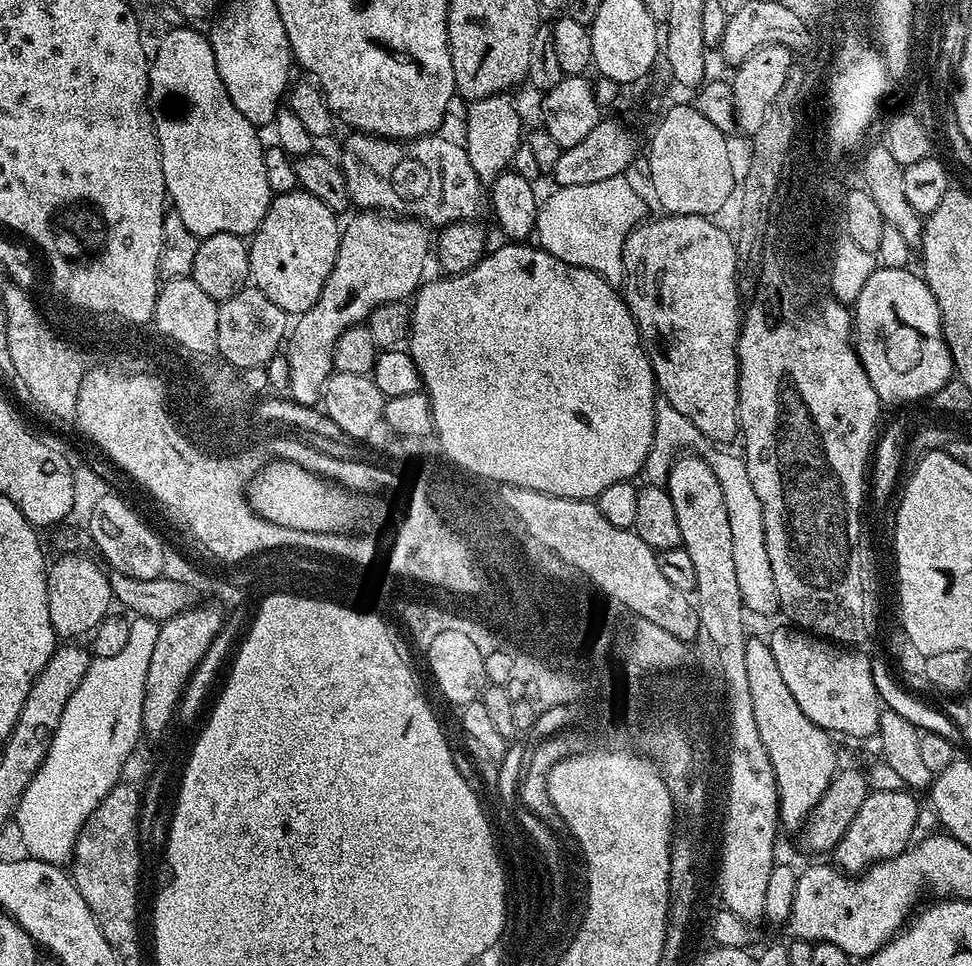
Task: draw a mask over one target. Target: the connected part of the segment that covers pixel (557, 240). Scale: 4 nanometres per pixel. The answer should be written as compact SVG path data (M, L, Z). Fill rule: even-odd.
M624 175L555 191L536 209L535 243L570 266L590 270L614 286L623 285L622 250L632 229L649 215L645 197L634 194Z

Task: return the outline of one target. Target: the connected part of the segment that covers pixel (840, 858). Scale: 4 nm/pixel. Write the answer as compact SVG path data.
M905 789L869 791L866 802L862 802L854 822L846 826L846 834L837 842L834 849L835 867L848 874L859 874L880 860L897 856L913 843L917 835L916 823L920 820L920 808L911 791Z

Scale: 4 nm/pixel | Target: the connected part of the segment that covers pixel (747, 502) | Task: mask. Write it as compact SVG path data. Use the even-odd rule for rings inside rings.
M660 398L656 402L654 414L654 438L652 448L642 469L647 483L660 486L668 479L668 472L678 450L691 450L700 456L714 470L714 478L718 478L718 485L725 496L726 510L729 514L730 531L734 546L734 565L737 571L738 588L741 591L741 602L749 613L757 612L758 615L771 617L780 612L780 599L778 586L774 586L774 570L770 570L770 554L766 554L766 534L762 522L762 502L758 502L758 494L754 494L754 486L750 486L750 474L743 455L732 452L723 452L723 447L717 446L707 436L685 418L678 414L670 402Z

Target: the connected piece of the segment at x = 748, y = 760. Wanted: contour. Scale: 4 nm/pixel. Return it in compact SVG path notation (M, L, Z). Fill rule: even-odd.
M749 719L746 726L748 728L736 728L732 733L726 736L726 745L729 748L729 760L726 769L726 789L728 788L728 805L724 808L724 841L721 842L720 848L718 844L718 854L720 850L720 866L718 862L718 874L720 870L720 896L723 907L729 908L734 914L738 914L738 918L749 922L759 921L764 915L764 907L766 906L766 885L770 883L770 870L772 865L777 863L776 856L776 828L780 824L780 800L776 796L776 779L774 778L774 770L770 766L770 756L766 754L766 746L762 746L762 738L758 734L758 722Z

